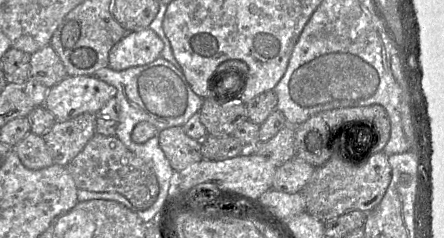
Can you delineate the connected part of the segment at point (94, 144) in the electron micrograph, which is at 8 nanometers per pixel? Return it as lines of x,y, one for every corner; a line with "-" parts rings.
95,133
66,167
78,189
120,193
138,210
148,209
158,197
159,185
154,170
115,135

